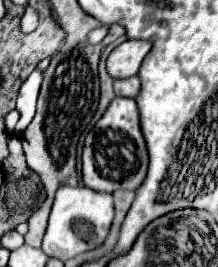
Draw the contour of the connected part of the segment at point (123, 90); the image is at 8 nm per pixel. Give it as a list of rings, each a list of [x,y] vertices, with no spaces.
[[[127,77],[127,79],[117,79],[113,85],[115,95],[119,97],[135,97],[139,93],[139,79],[137,77]]]

